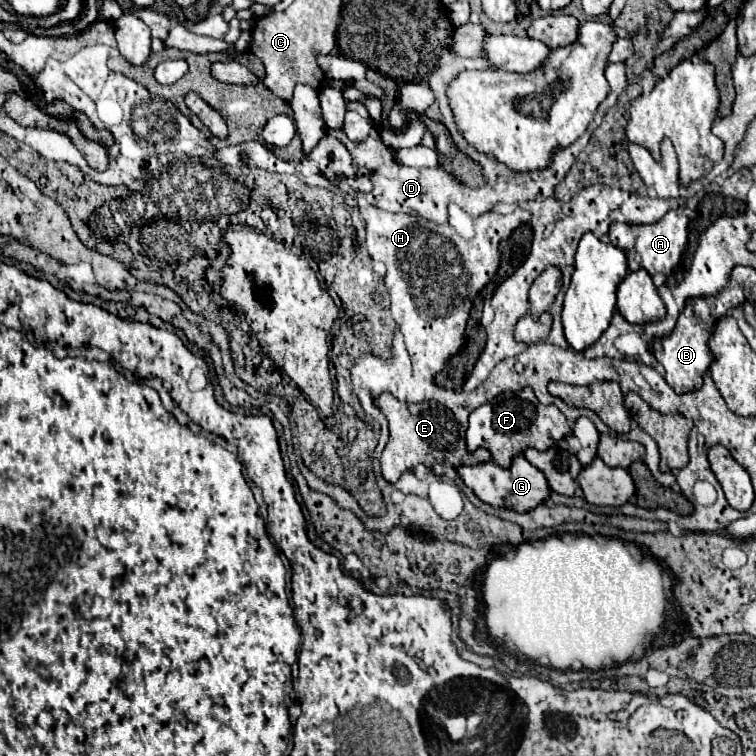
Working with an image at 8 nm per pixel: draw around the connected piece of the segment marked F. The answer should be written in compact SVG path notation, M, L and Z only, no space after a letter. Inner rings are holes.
M524 388L512 394L510 400L496 398L494 402L484 404L470 414L468 450L474 452L476 448L486 448L502 468L510 468L512 460L526 448L548 450L568 434L572 434L572 428L568 426L564 414L556 406L540 404L534 392L530 388Z

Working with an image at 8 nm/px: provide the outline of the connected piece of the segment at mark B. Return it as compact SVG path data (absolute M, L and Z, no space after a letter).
M732 276L728 288L724 288L718 296L714 298L692 298L688 300L686 308L682 310L680 318L678 318L678 324L674 328L674 332L668 336L668 338L656 338L654 340L654 358L664 366L666 374L666 382L678 392L678 394L684 394L684 392L692 392L692 390L700 390L702 386L702 376L704 372L710 368L710 364L714 362L714 356L710 354L710 348L708 348L708 340L712 338L712 332L714 332L714 326L720 318L726 316L726 312L738 304L742 304L744 296L740 292L736 292L736 288L742 288L742 282L736 280L736 276Z

